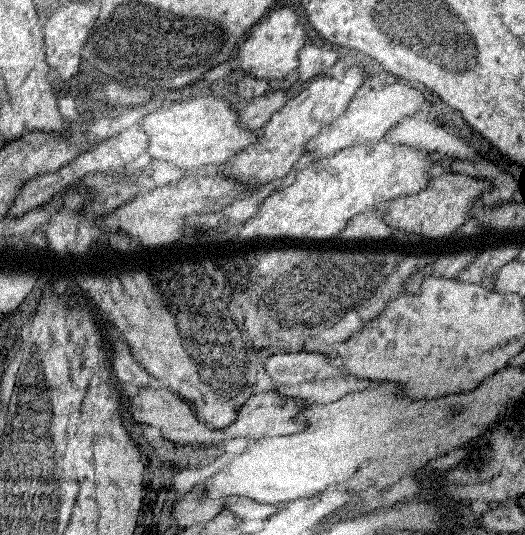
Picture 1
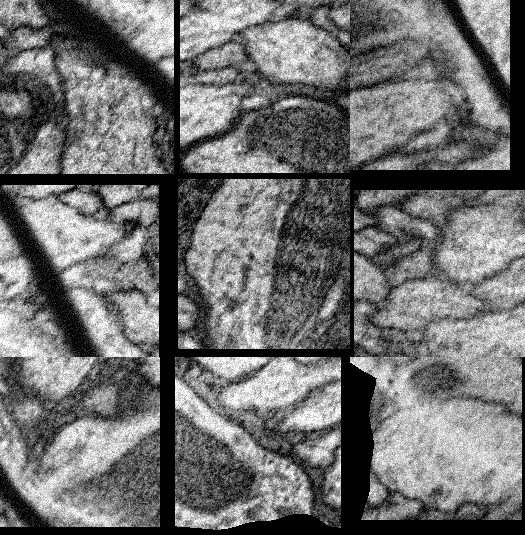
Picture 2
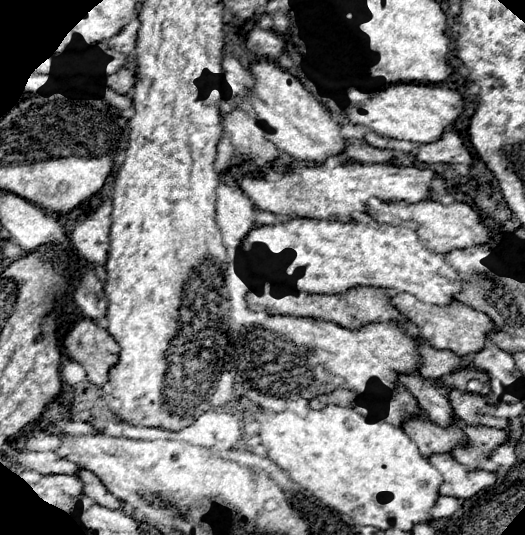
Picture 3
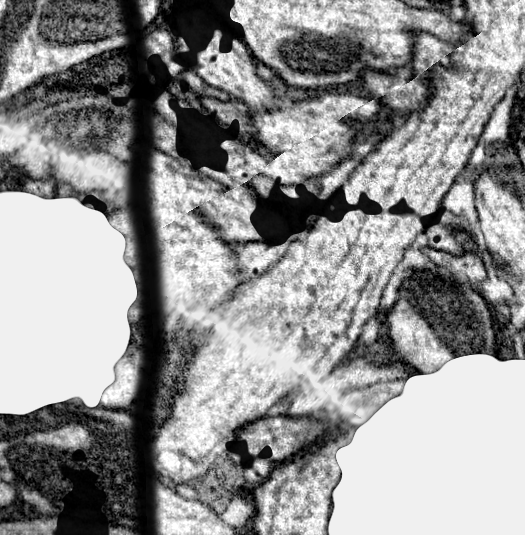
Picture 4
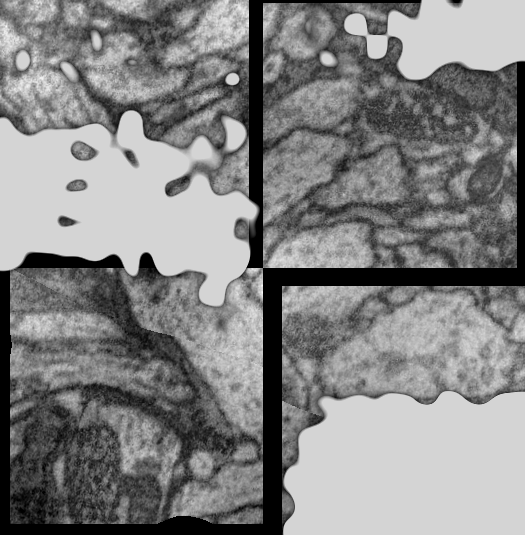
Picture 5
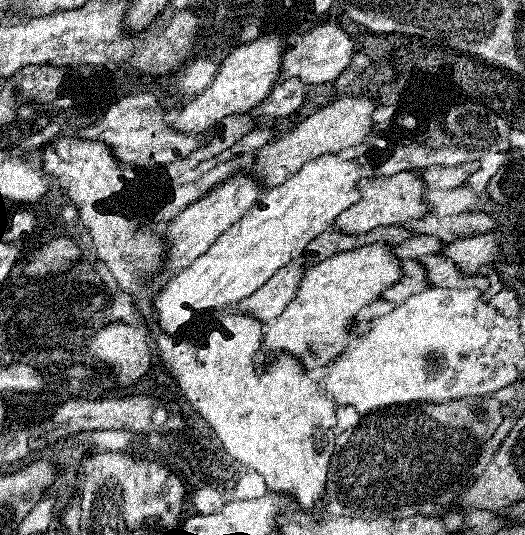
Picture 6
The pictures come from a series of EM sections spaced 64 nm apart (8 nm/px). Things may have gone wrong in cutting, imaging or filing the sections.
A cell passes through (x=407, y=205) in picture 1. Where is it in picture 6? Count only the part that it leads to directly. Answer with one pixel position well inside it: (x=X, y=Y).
(x=388, y=201)

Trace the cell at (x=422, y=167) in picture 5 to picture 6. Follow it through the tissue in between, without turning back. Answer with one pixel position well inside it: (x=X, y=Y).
(x=434, y=178)

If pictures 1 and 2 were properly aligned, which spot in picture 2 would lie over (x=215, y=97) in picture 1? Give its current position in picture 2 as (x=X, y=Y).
(x=255, y=80)

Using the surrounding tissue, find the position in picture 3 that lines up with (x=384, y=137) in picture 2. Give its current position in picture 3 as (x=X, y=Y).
(x=334, y=239)

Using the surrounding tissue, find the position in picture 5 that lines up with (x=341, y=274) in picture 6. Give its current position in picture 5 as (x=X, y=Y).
(x=301, y=254)

